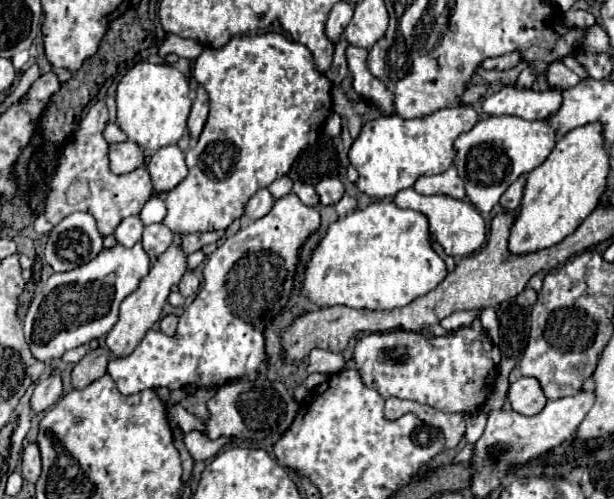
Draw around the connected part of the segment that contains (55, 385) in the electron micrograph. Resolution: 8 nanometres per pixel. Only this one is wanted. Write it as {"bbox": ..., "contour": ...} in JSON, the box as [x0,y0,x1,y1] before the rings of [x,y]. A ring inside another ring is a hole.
{"bbox":[29,376,61,414],"contour":[[[47,376],[35,384],[33,396],[29,400],[29,406],[35,414],[45,412],[49,406],[53,406],[61,398],[61,378],[59,376]]]}

